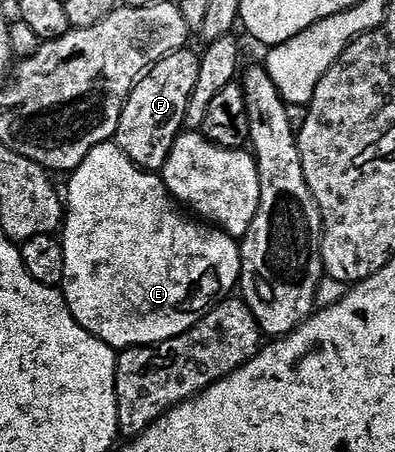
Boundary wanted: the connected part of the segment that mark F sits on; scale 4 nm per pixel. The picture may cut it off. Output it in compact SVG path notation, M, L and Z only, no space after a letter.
M183 48L164 56L145 74L141 80L134 85L128 100L122 109L120 124L118 130L114 133L113 141L118 143L124 156L132 160L142 170L151 172L160 172L170 155L170 149L174 147L174 142L178 135L183 133L184 127L182 121L188 108L188 100L192 96L192 88L196 88L196 76L200 76L199 55L193 54L190 48Z

